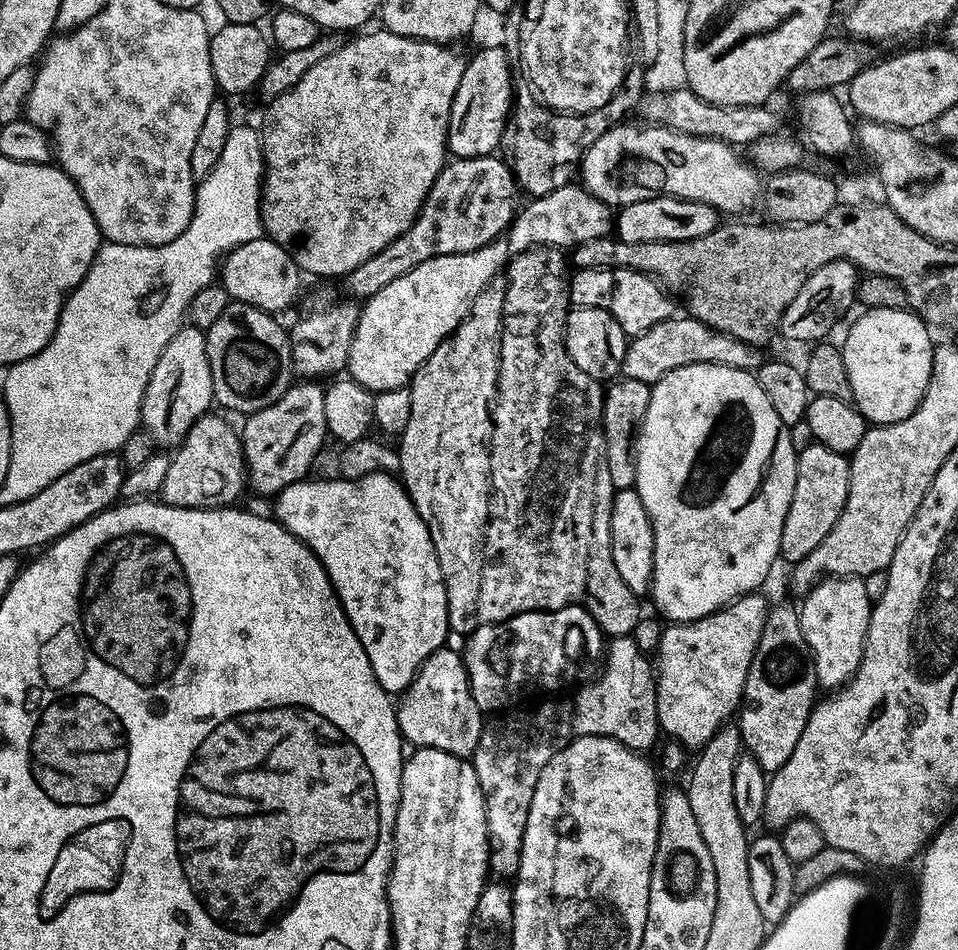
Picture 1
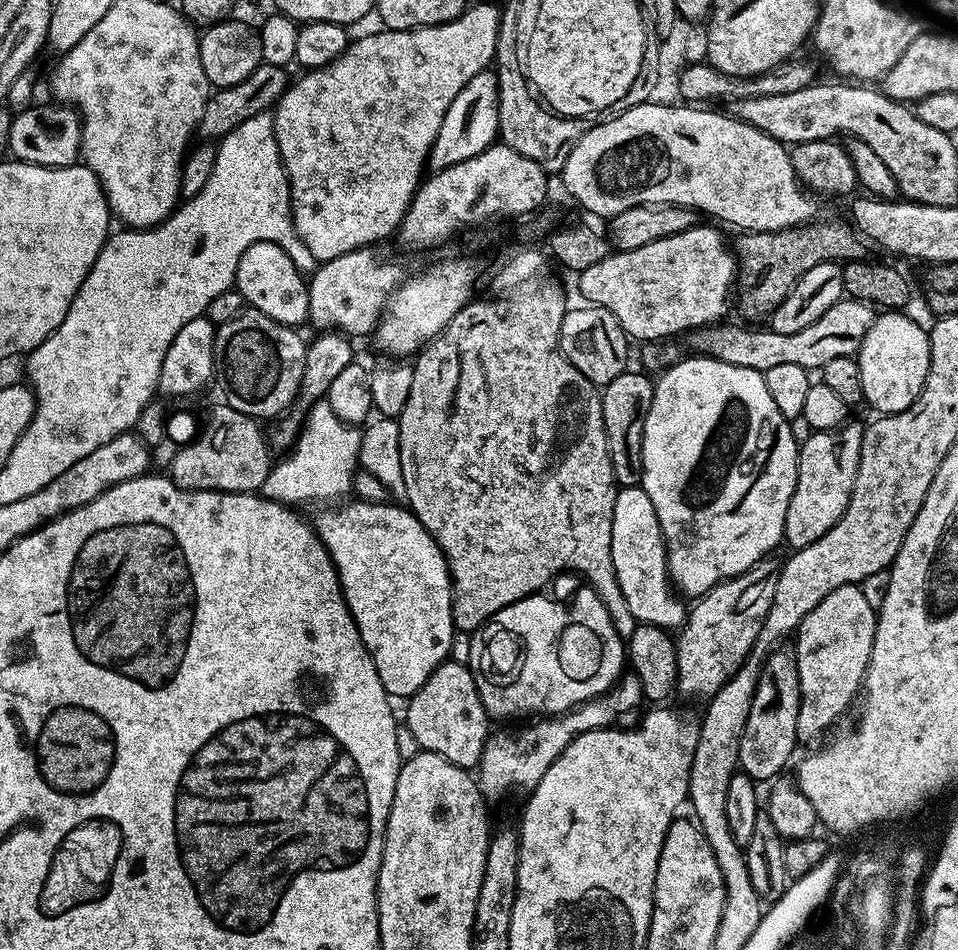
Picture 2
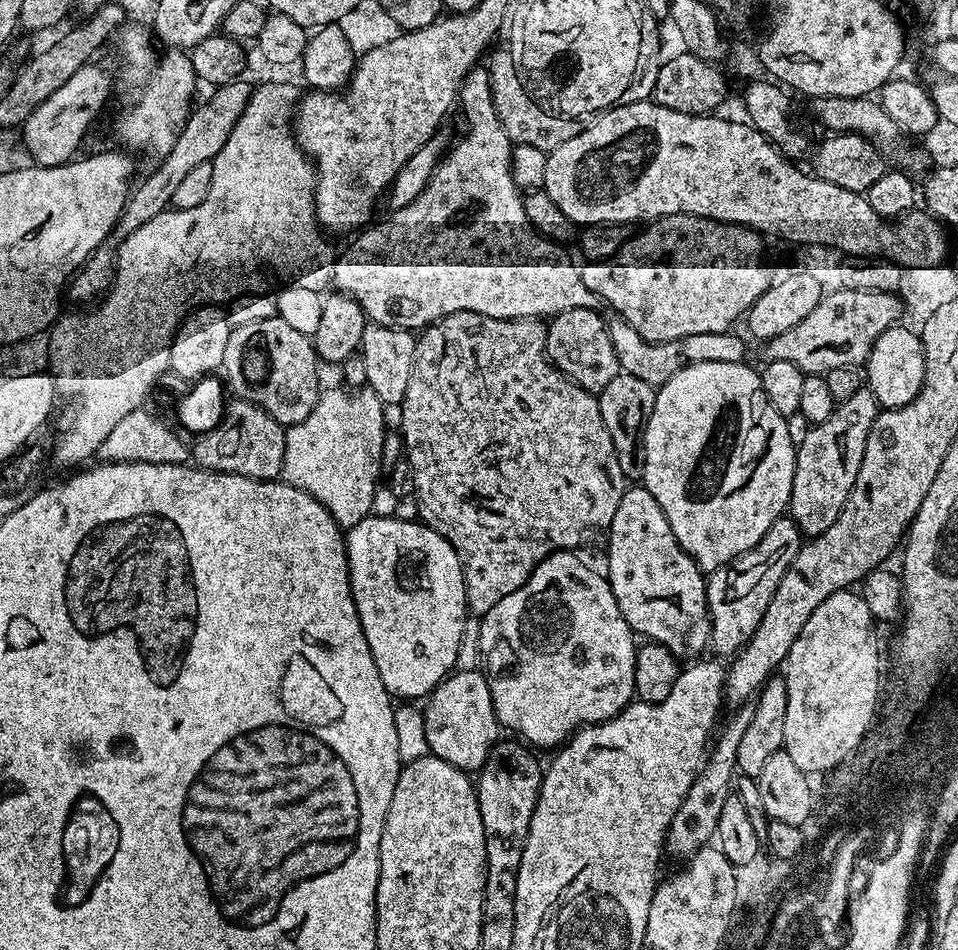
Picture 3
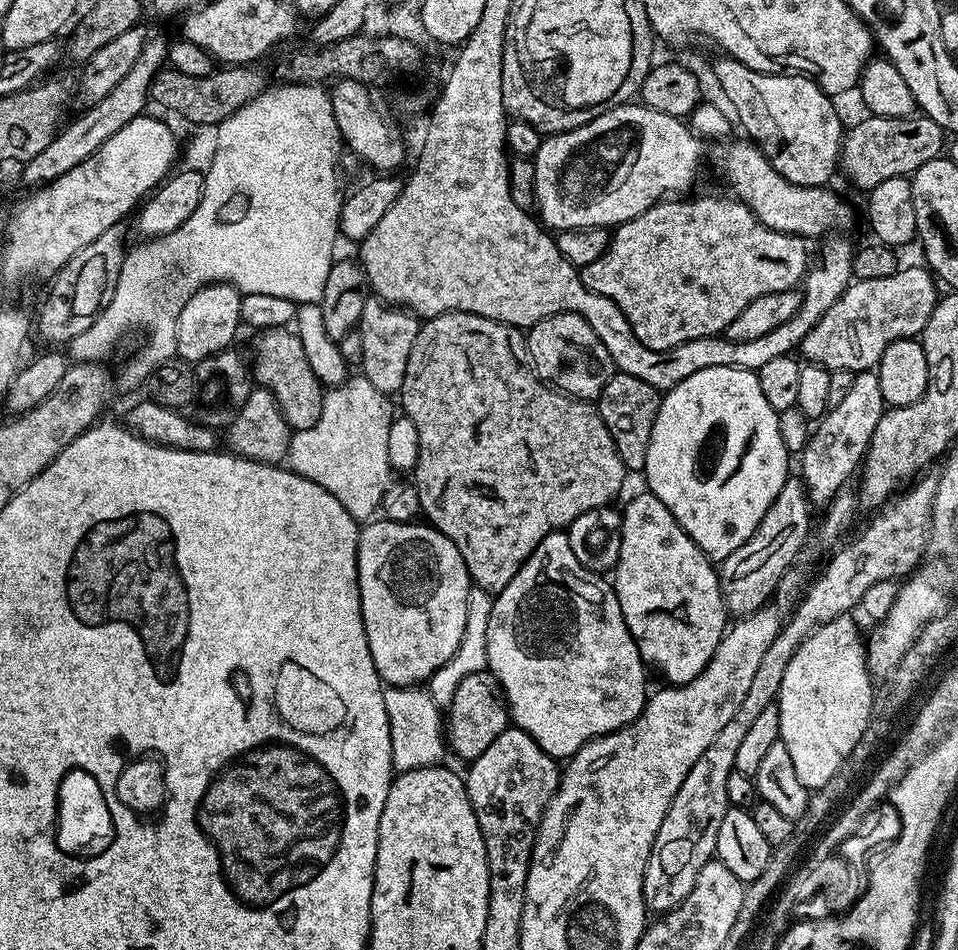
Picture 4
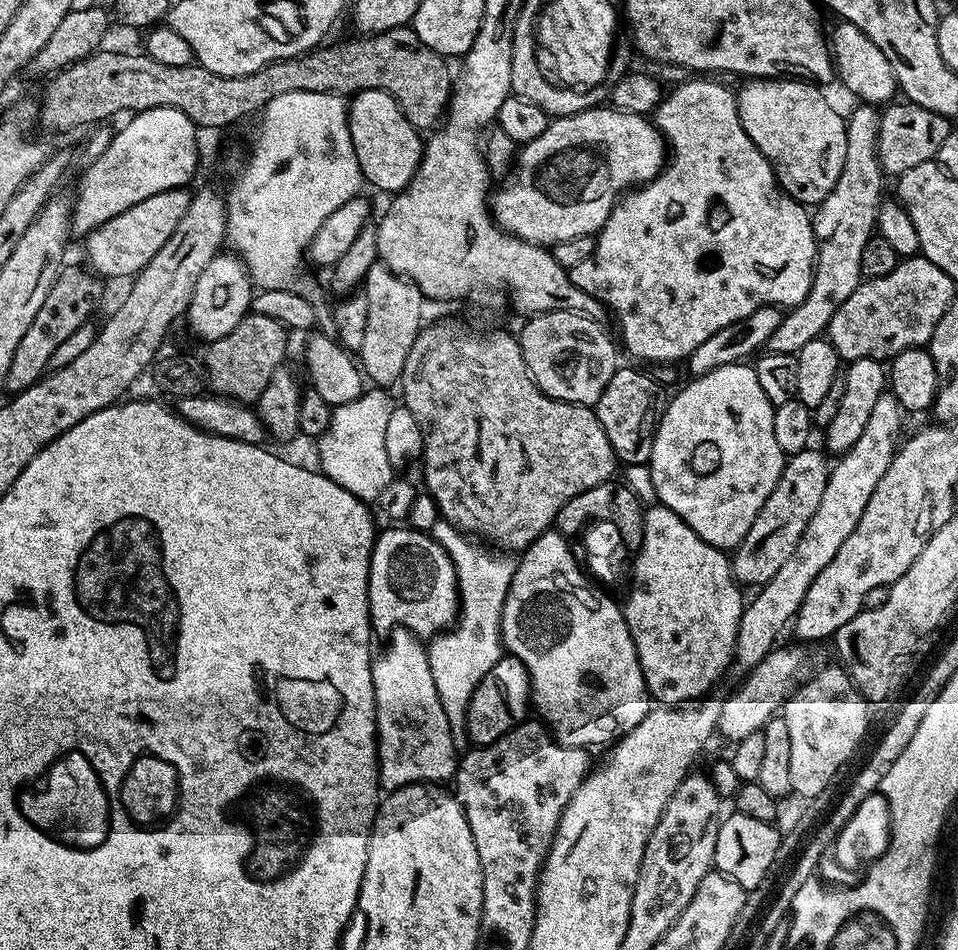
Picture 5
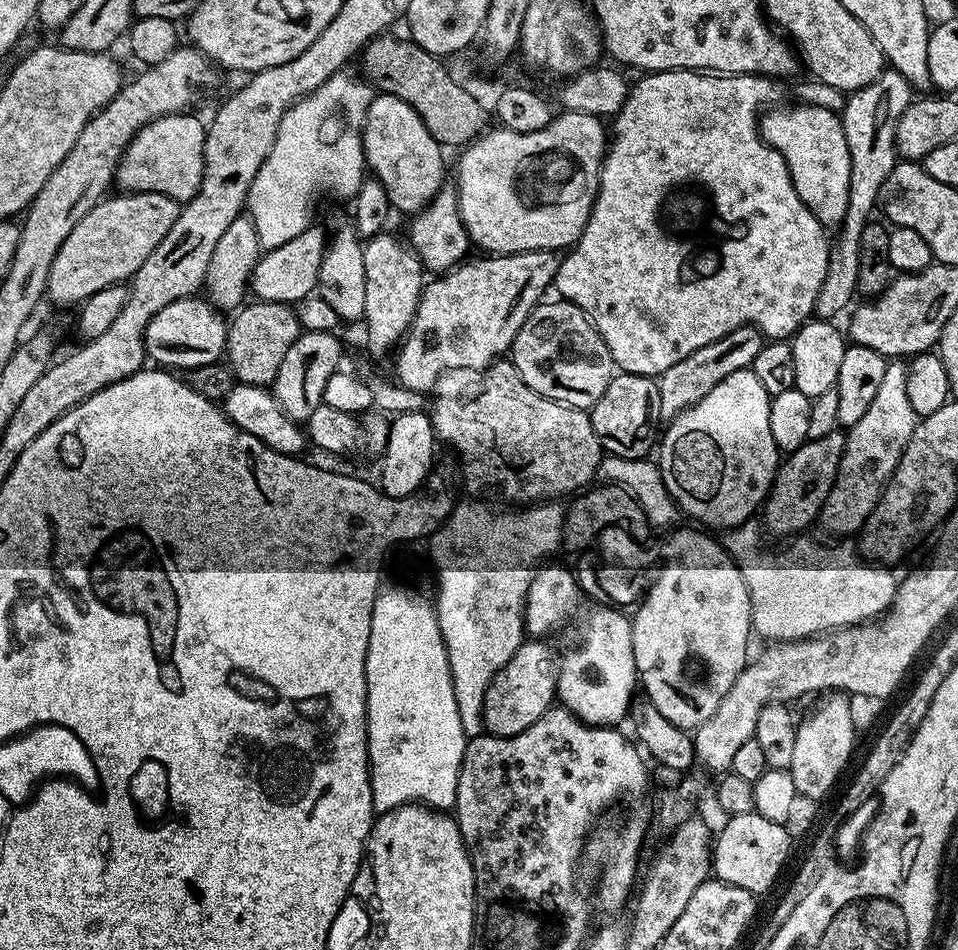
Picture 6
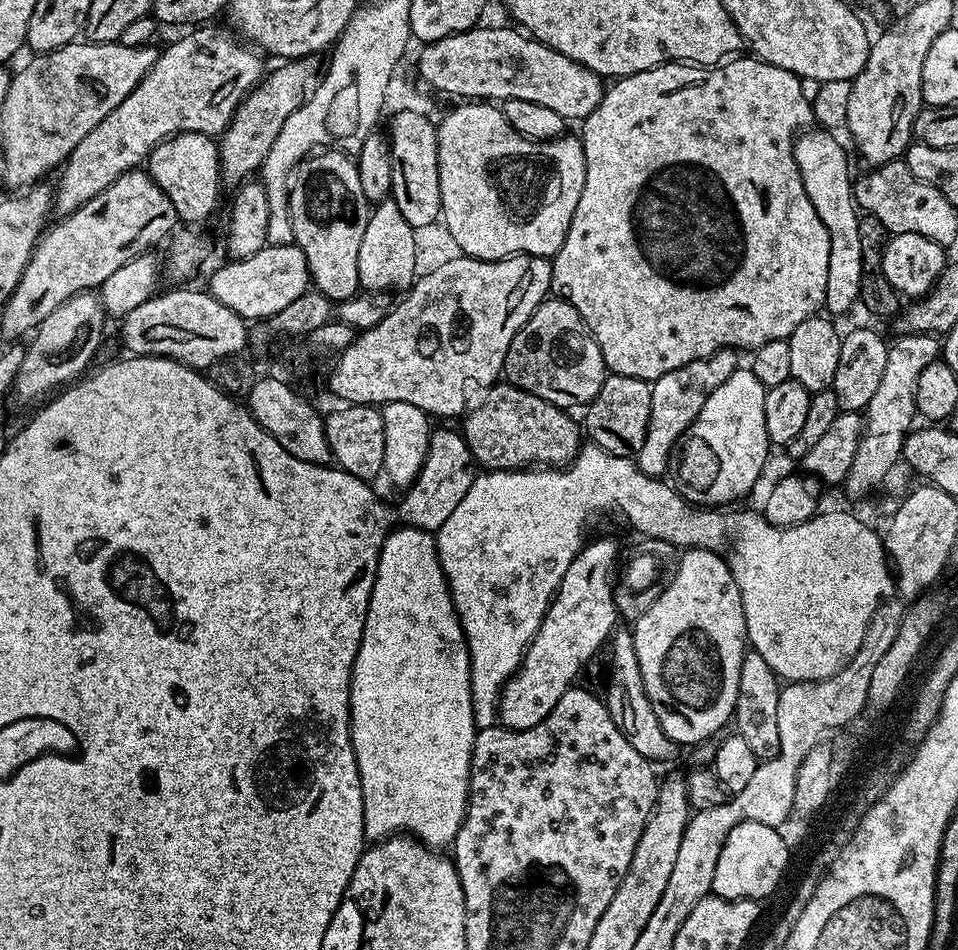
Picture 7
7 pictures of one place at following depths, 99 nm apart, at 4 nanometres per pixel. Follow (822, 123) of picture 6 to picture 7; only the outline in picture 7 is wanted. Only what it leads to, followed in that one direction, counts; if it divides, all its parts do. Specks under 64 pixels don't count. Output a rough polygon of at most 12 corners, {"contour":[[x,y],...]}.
{"contour":[[831,131],[797,136],[794,158],[826,234],[824,308],[862,290],[861,213]]}

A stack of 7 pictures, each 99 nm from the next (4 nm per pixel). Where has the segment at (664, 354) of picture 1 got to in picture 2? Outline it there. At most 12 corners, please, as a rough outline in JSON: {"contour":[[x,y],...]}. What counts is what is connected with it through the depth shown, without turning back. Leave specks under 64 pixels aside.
{"contour":[[841,298],[798,334],[717,322],[691,351],[763,373],[856,356],[877,315]]}

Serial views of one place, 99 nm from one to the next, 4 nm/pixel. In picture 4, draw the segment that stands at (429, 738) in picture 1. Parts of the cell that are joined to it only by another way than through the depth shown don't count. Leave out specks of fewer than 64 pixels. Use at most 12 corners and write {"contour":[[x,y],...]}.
{"contour":[[468,672],[446,706],[446,744],[471,762],[510,726],[491,672]]}

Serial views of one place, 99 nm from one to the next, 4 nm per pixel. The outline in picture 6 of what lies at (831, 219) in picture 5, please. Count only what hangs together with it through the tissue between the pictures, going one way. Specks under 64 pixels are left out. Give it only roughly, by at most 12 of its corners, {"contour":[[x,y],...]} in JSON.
{"contour":[[885,70],[845,99],[850,150],[844,221],[828,253],[815,315],[853,303],[858,238],[898,163],[898,118],[914,99]]}

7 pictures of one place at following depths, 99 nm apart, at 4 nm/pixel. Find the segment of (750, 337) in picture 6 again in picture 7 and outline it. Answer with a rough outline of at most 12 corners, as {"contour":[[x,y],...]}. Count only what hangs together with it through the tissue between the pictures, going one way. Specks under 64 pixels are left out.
{"contour":[[719,348],[651,381],[650,426],[634,457],[669,471],[706,398],[741,367]]}

